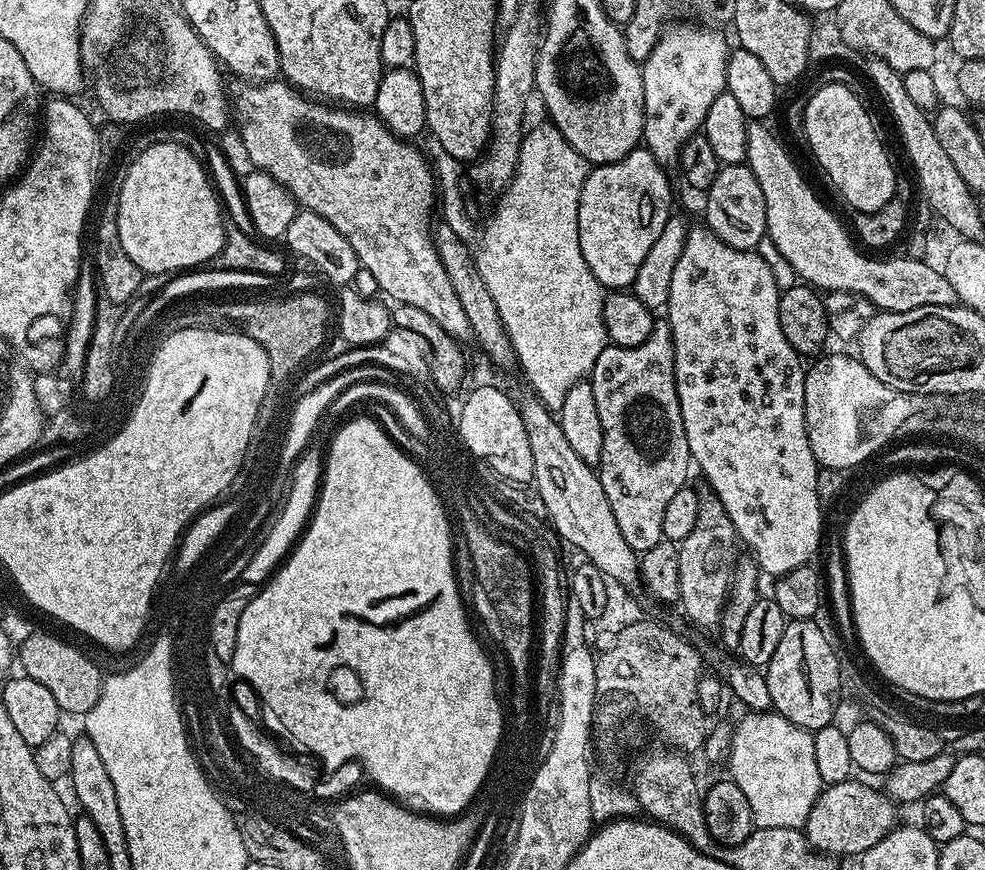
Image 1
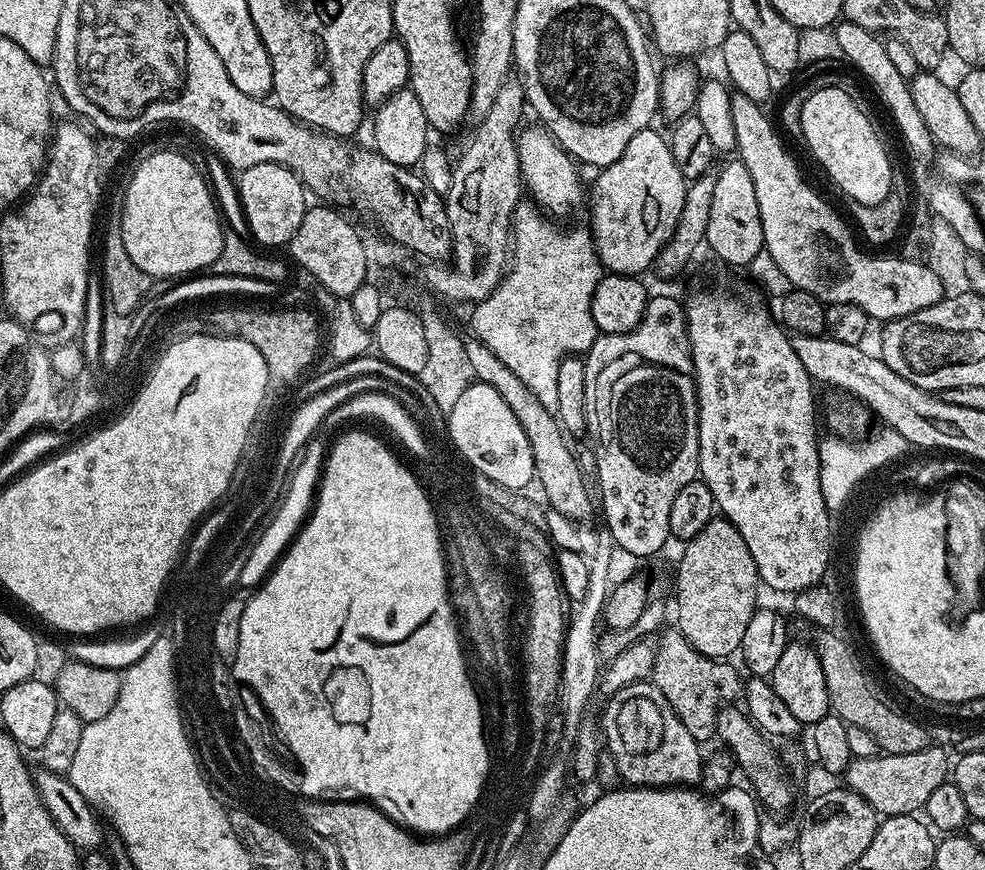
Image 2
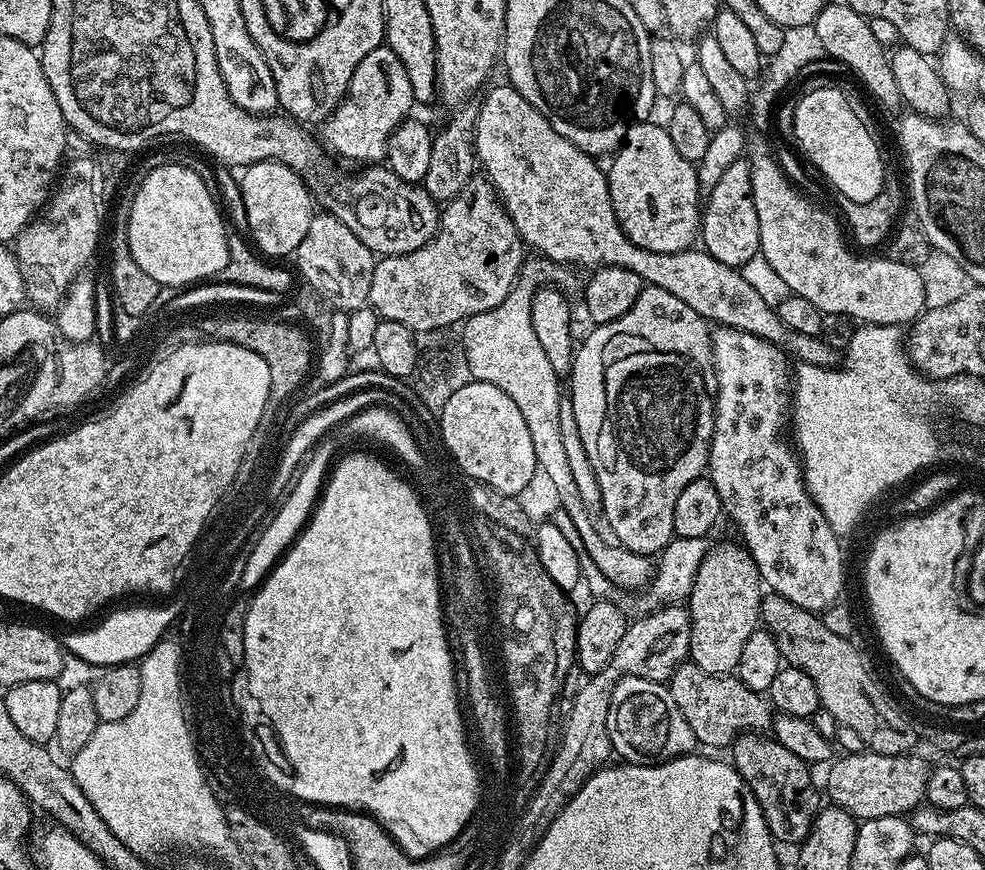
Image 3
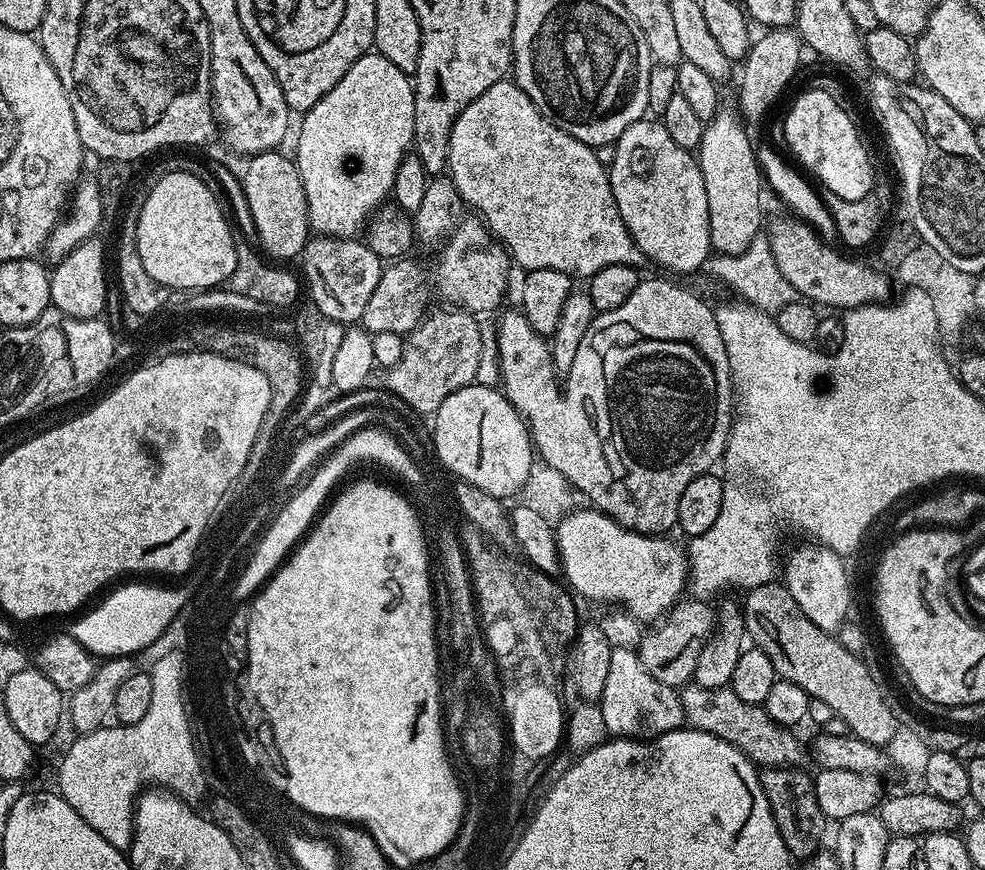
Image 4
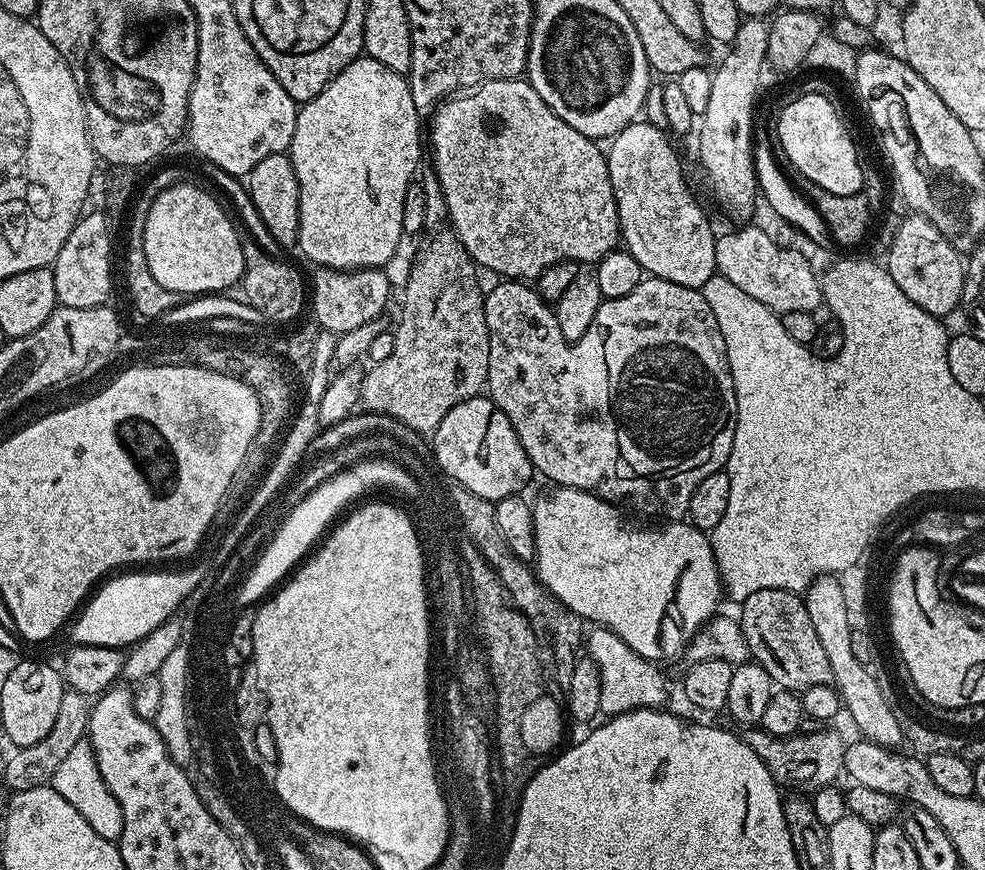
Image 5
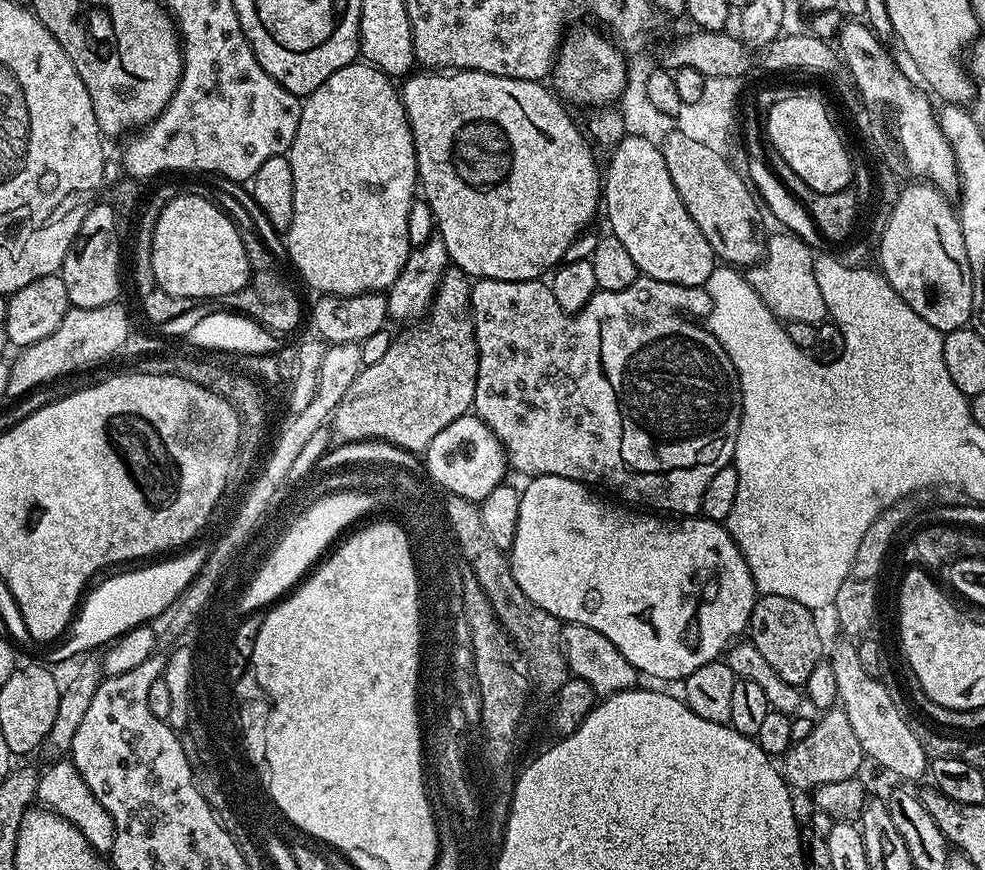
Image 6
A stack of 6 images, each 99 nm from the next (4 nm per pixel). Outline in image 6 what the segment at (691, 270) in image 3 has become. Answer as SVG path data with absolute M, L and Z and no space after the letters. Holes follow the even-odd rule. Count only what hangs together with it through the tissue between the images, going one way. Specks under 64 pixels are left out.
M420 70L409 75L400 88L400 101L410 122L416 151L416 175L422 189L422 199L427 202L436 220L436 232L446 242L448 259L469 278L481 280L538 280L551 273L567 257L568 248L583 232L589 231L592 219L602 208L602 168L596 165L596 156L589 137L572 121L565 101L553 94L543 83L495 76L485 72L459 70Z

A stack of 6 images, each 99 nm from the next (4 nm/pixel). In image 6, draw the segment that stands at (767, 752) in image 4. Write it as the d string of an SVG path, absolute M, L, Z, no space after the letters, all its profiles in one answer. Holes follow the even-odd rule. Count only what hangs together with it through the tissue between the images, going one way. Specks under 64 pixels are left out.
M839 706L830 708L821 716L824 717L815 721L810 734L804 740L793 743L782 757L782 775L793 790L815 790L818 786L826 786L826 782L853 779L859 773L856 771L866 764L864 751L862 746L858 746L858 737L850 727L850 718L846 718L844 709Z

